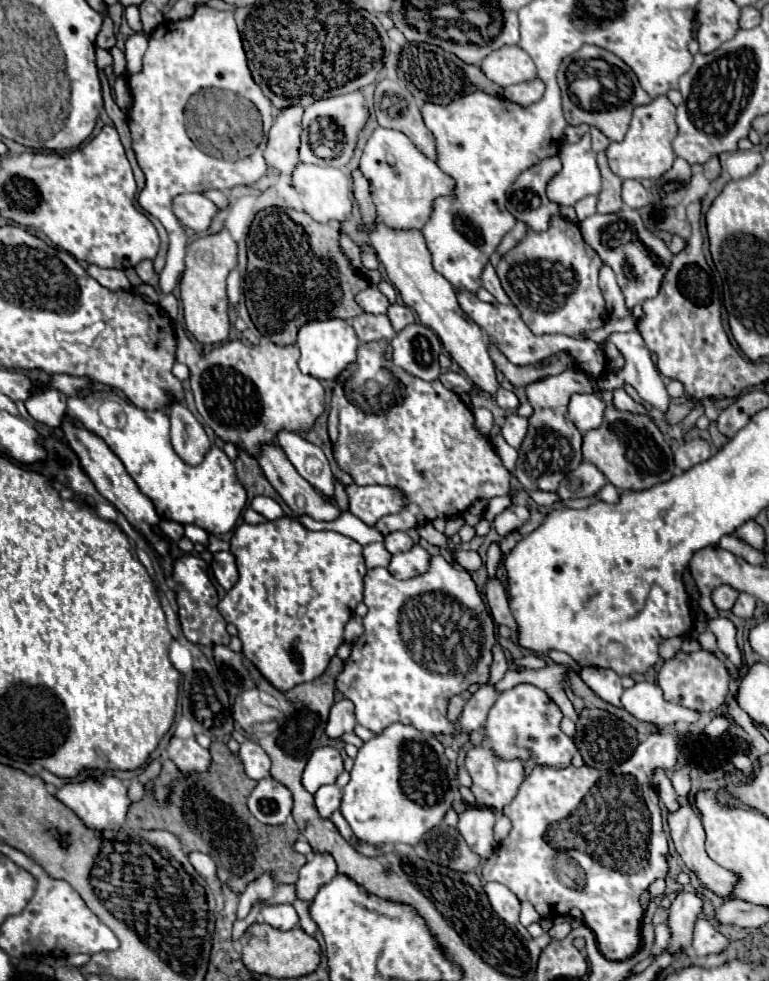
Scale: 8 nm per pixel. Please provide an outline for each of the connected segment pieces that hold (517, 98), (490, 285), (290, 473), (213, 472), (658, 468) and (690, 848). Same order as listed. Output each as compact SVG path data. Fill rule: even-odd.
M534 79L532 83L518 83L504 91L504 97L520 107L528 107L540 101L542 95L544 95L544 83L540 79Z
M488 263L486 269L484 269L482 285L498 299L498 303L502 303L502 305L510 305L510 303L512 303L512 301L508 299L508 295L504 293L504 289L502 289L502 285L500 285L500 279L498 279L498 275L496 275L496 271L494 271L494 267L492 267L490 263Z
M268 445L268 447L264 447L262 457L260 457L258 463L260 463L266 479L270 481L270 485L280 493L280 497L286 501L286 505L292 509L294 515L310 515L316 521L334 521L334 519L340 517L340 511L332 503L328 503L306 479L302 479L298 475L298 471L288 461L288 457L286 457L286 453L282 451L280 445Z
M92 393L88 397L72 397L68 399L68 415L82 421L90 433L96 433L104 443L112 449L112 453L124 463L128 475L134 479L138 489L154 503L156 513L162 519L170 519L182 525L198 525L212 535L228 533L242 509L246 507L246 489L236 479L236 471L232 461L220 447L212 447L208 453L208 463L192 467L184 463L170 443L170 423L164 411L144 411L136 405L126 403L116 393L106 393L106 399L120 403L128 415L128 423L122 429L108 429L98 417L96 397L100 393Z
M600 389L600 397L606 403L604 423L596 431L584 435L582 453L584 459L596 465L604 477L624 491L646 491L658 483L674 477L672 449L664 441L662 431L648 415L636 415L630 411L618 411L612 403L612 389Z
M686 763L684 767L676 769L670 777L672 781L672 787L676 791L676 799L678 799L678 811L672 811L668 813L668 827L670 827L670 837L674 841L674 847L678 851L678 855L682 857L682 861L686 863L686 867L716 895L720 895L722 899L732 899L732 887L736 883L736 875L732 875L728 869L720 867L716 861L712 861L706 851L704 851L704 841L706 841L706 833L704 833L704 827L702 827L702 821L700 821L700 815L696 813L696 809L692 807L690 803L690 771L692 771L692 765Z

